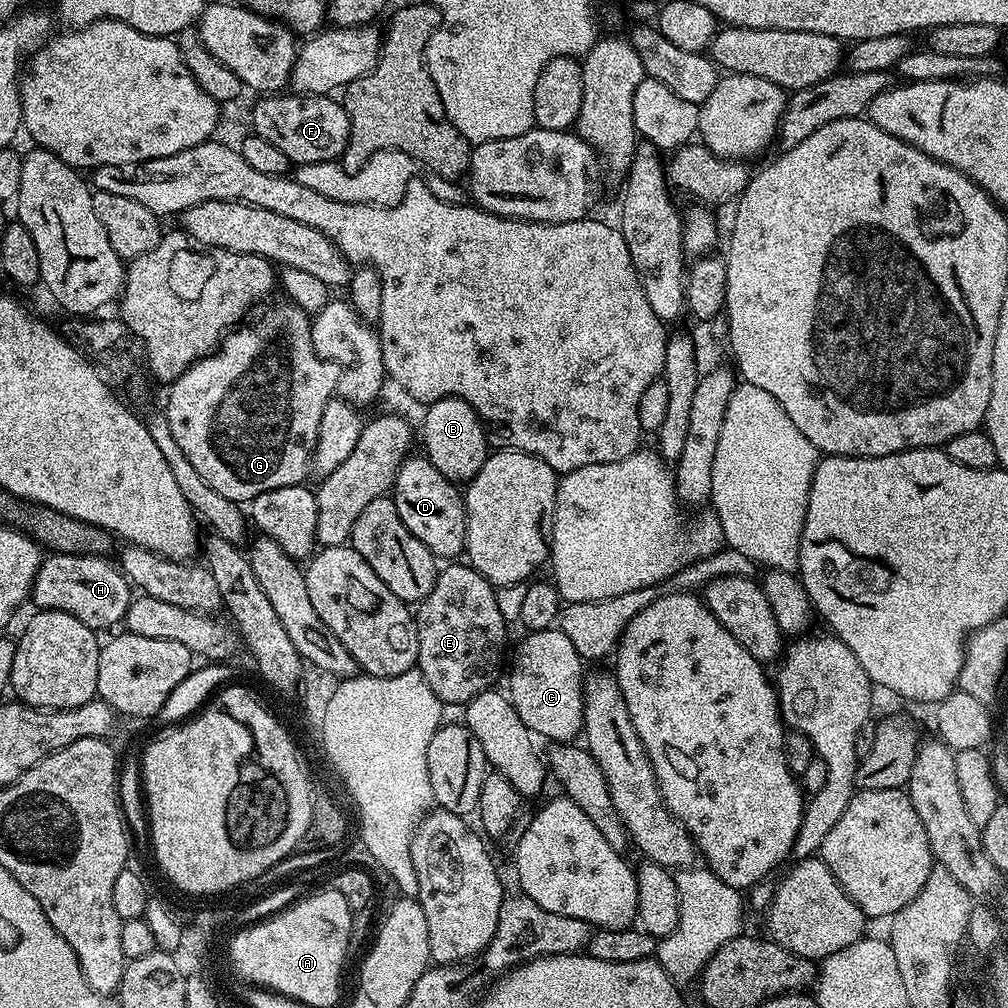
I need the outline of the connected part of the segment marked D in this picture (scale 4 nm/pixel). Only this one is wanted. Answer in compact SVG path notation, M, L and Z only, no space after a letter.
M409 455L408 459L403 460L390 489L390 495L398 510L398 518L402 518L406 530L410 530L410 534L414 534L414 538L418 538L422 546L429 548L433 556L459 557L456 555L464 552L466 538L464 498L461 489L456 489L459 487L453 481L446 479L429 462L427 455L416 455Z

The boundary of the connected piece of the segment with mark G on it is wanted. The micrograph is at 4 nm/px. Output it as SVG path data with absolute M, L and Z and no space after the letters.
M293 302L285 303L276 305L265 303L263 305L265 308L256 317L253 315L247 322L241 323L235 330L229 331L221 339L220 346L215 352L211 352L201 360L194 361L179 378L171 381L169 388L172 389L169 390L168 398L166 397L166 403L163 405L166 418L169 419L170 431L174 434L179 449L185 454L191 466L194 466L205 483L209 484L218 494L222 494L222 497L232 501L251 502L258 494L262 494L266 490L304 484L307 481L307 476L310 476L312 454L316 450L316 439L322 422L322 414L328 403L334 399L336 392L340 370L330 361L323 360L314 350L312 321L309 313L304 312L299 305Z

